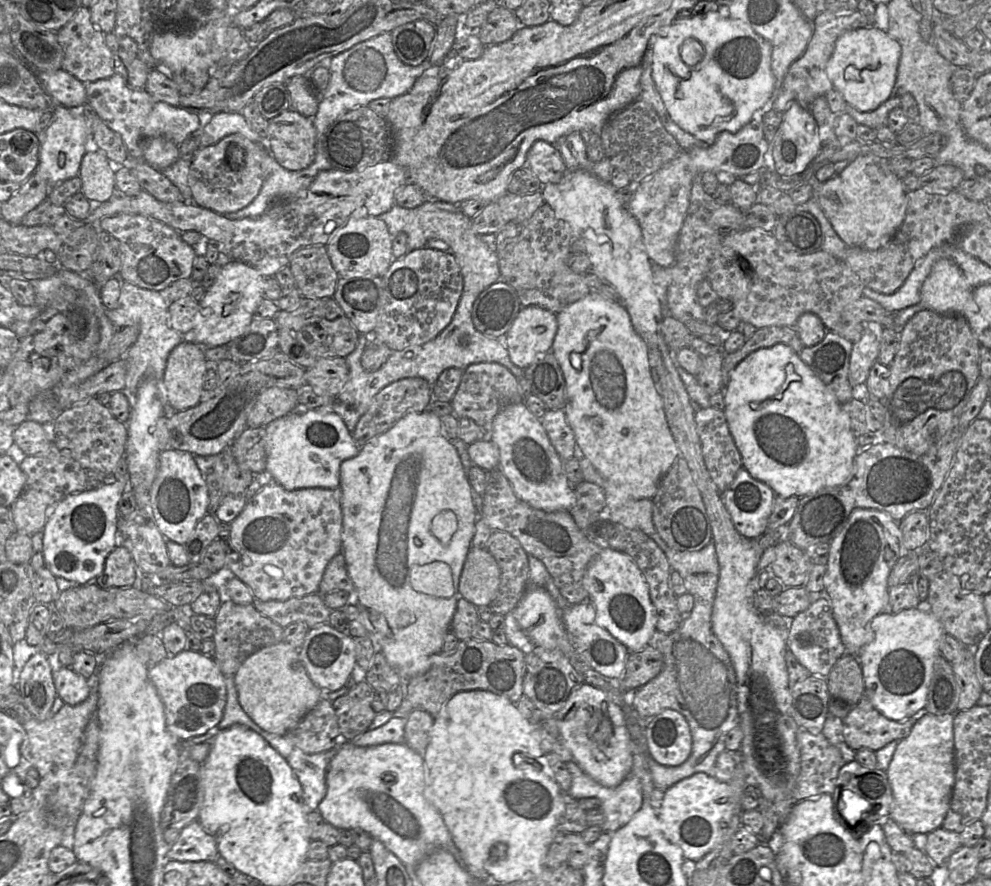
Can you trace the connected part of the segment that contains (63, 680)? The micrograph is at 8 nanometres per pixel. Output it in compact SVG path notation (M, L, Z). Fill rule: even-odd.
M62 666L58 671L52 673L57 696L64 703L74 706L89 696L87 679L72 670L71 667Z

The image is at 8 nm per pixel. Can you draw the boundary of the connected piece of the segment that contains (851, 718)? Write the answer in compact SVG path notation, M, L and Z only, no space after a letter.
M863 696L843 720L843 738L854 751L870 749L876 752L894 740L906 738L913 725L910 721L886 718Z

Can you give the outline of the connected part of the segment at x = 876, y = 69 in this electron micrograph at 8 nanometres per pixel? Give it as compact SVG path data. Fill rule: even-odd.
M874 26L851 29L836 40L826 65L826 73L833 89L841 93L848 105L861 112L869 112L889 98L895 84L900 56L900 44L887 32Z

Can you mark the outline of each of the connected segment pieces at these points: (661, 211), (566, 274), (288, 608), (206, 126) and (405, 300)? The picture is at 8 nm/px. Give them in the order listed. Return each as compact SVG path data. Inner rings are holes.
M751 120L736 133L728 131L720 132L717 135L714 144L708 147L684 149L676 158L655 173L644 178L643 181L639 183L628 204L628 210L639 223L645 249L653 265L666 268L672 266L675 262L678 235L682 224L689 213L689 199L694 179L696 177L701 177L704 172L713 172L717 174L721 171L728 172L736 178L742 178L766 167L765 154L768 151L768 148L769 143L765 139L761 122Z
M545 202L529 219L509 222L496 233L501 280L516 290L522 307L535 305L557 314L590 292L584 276L574 273L567 265L571 242L571 226L558 218Z
M312 593L286 601L261 601L254 599L253 606L262 615L286 628L294 622L305 622L310 628L327 623L331 609L324 603L323 596Z
M218 112L214 114L201 114L203 126L199 148L216 144L231 134L241 134L245 138L261 143L267 149L266 143L248 126L242 113Z
M421 248L407 252L402 258L393 260L388 271L383 277L383 294L382 294L382 306L379 312L378 321L373 331L371 338L376 338L386 344L391 351L401 351L409 346L423 345L428 341L434 339L440 334L451 322L453 315L458 306L460 297L463 291L463 277L460 267L451 252L444 252L432 248Z

